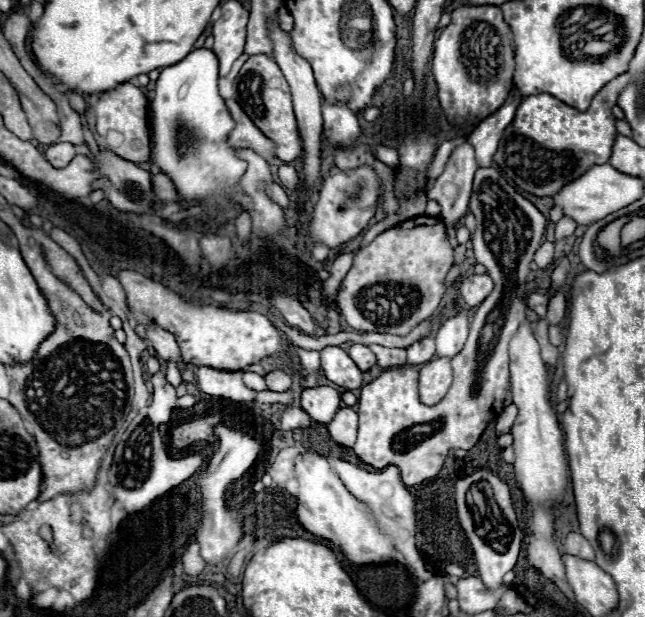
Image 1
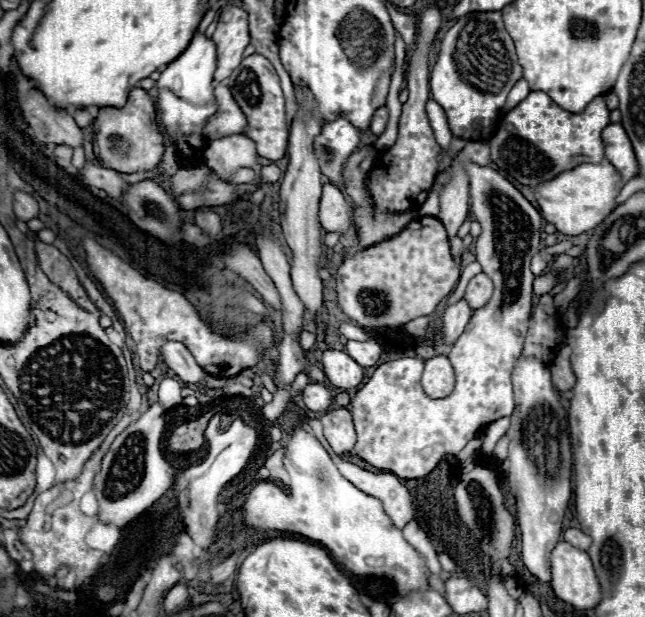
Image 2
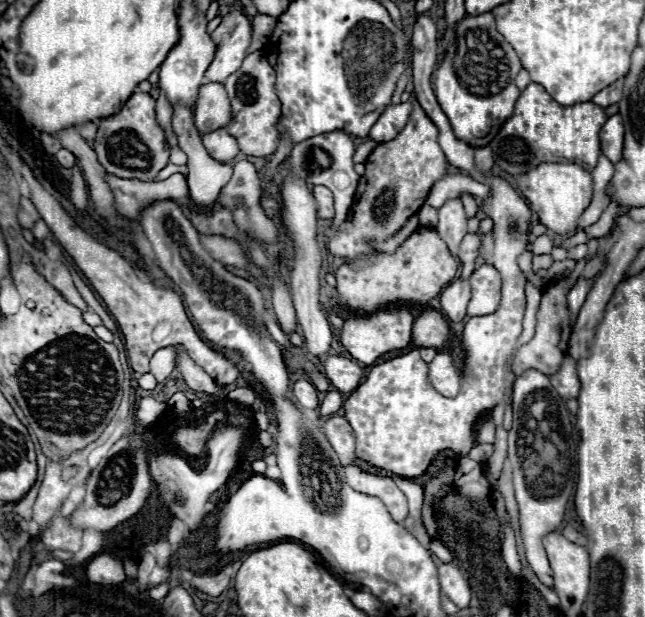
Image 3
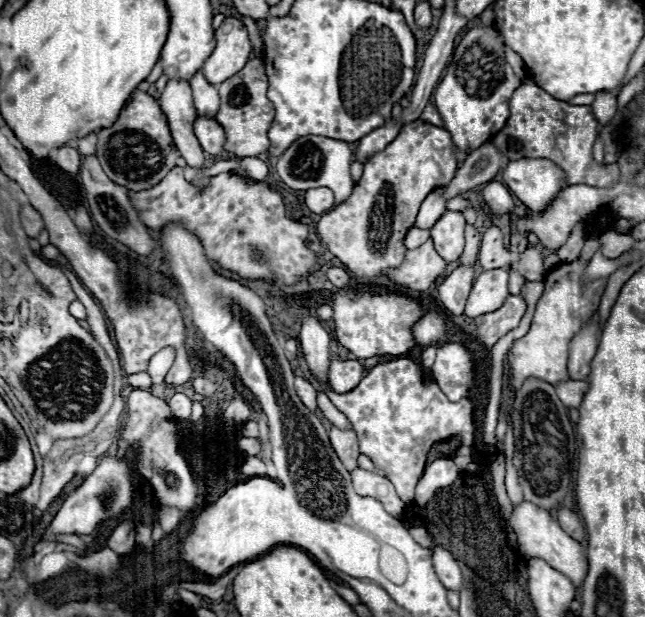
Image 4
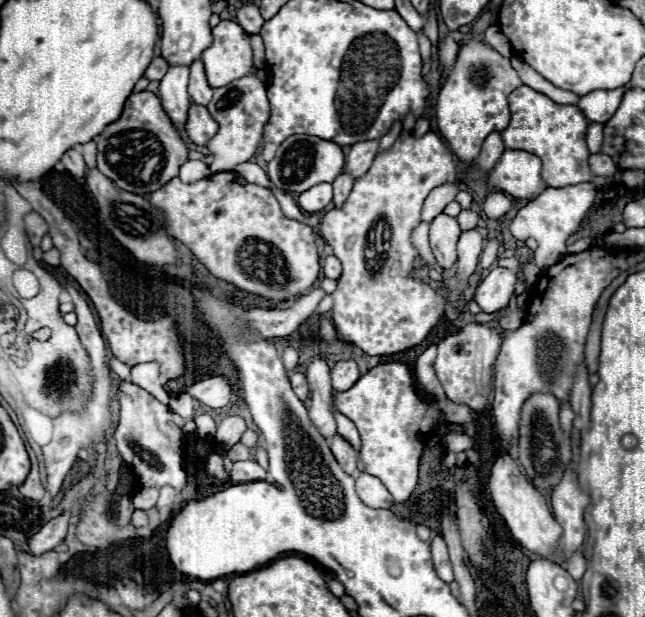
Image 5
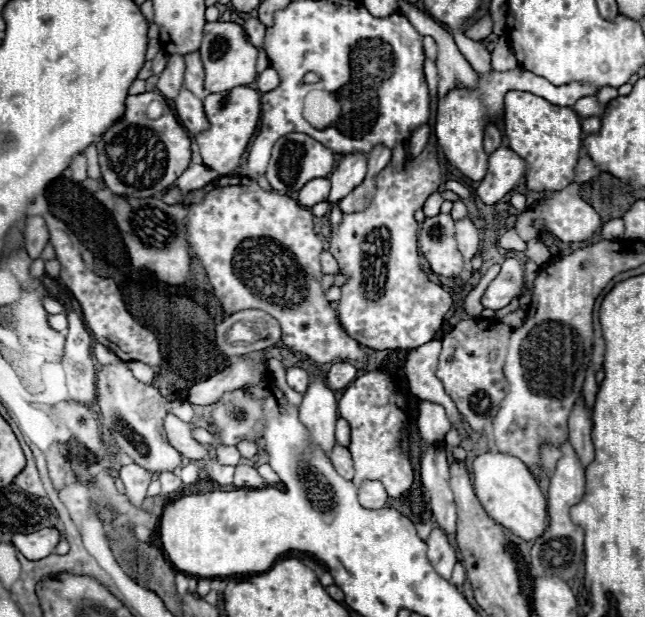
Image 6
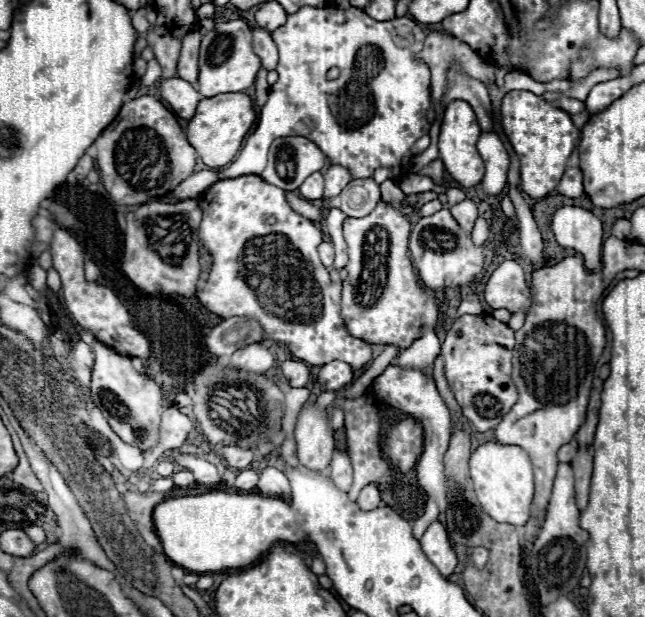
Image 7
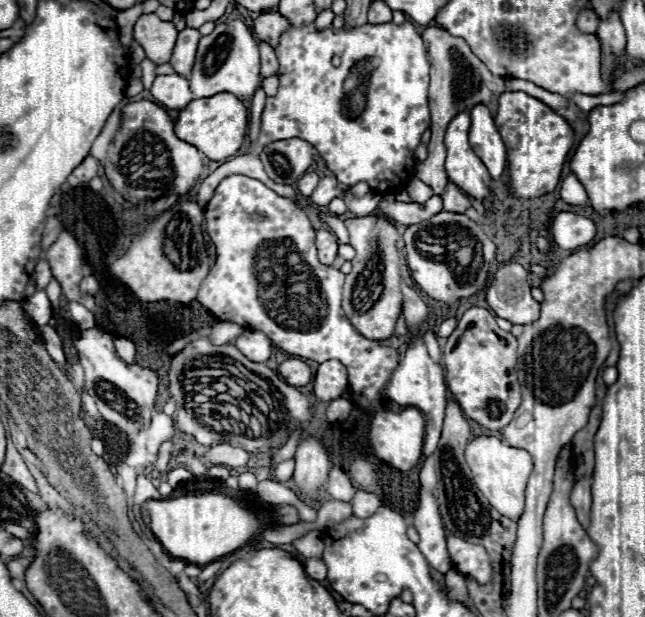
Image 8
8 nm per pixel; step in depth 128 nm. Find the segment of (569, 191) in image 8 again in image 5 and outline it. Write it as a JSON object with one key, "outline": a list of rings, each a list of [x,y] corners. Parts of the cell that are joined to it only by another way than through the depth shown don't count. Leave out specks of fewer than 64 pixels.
{"outline":[[[590,154],[588,164],[590,164],[592,174],[596,174],[596,176],[614,176],[618,172],[612,158],[606,154]]]}

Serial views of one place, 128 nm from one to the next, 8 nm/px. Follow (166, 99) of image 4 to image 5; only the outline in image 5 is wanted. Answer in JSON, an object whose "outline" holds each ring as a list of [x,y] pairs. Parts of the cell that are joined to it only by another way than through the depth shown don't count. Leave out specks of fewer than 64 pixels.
{"outline":[[[170,66],[166,76],[160,80],[160,100],[164,110],[168,112],[170,120],[186,138],[184,124],[190,108],[190,96],[186,92],[188,86],[188,66]]]}

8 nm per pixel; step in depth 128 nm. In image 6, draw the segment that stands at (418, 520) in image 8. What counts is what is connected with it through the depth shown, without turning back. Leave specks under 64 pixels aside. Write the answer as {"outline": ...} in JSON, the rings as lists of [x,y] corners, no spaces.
{"outline":[[[434,528],[426,540],[428,544],[428,560],[432,562],[434,570],[442,576],[442,578],[450,578],[454,564],[458,562],[456,558],[456,550],[450,546],[446,534],[440,528]]]}

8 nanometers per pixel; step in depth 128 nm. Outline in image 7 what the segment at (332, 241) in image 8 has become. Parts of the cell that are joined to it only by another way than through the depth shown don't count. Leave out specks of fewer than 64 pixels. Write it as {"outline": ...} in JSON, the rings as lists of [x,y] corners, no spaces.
{"outline":[[[322,242],[322,244],[318,246],[318,252],[320,252],[322,264],[324,264],[326,268],[330,268],[332,262],[334,262],[334,246],[332,246],[330,242]]]}

